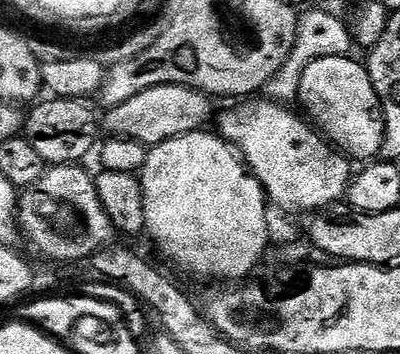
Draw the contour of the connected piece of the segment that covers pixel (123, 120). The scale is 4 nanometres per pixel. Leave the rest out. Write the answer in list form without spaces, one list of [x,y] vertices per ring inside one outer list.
[[[160,84],[154,88],[143,90],[139,94],[135,94],[135,98],[127,98],[127,102],[123,102],[119,106],[108,109],[103,116],[103,128],[109,131],[108,135],[113,138],[123,140],[138,140],[141,144],[152,146],[154,144],[162,144],[171,138],[179,138],[183,134],[191,134],[192,132],[200,132],[206,127],[205,124],[212,114],[213,108],[210,97],[204,92],[198,92],[195,88],[185,88],[182,84]]]

